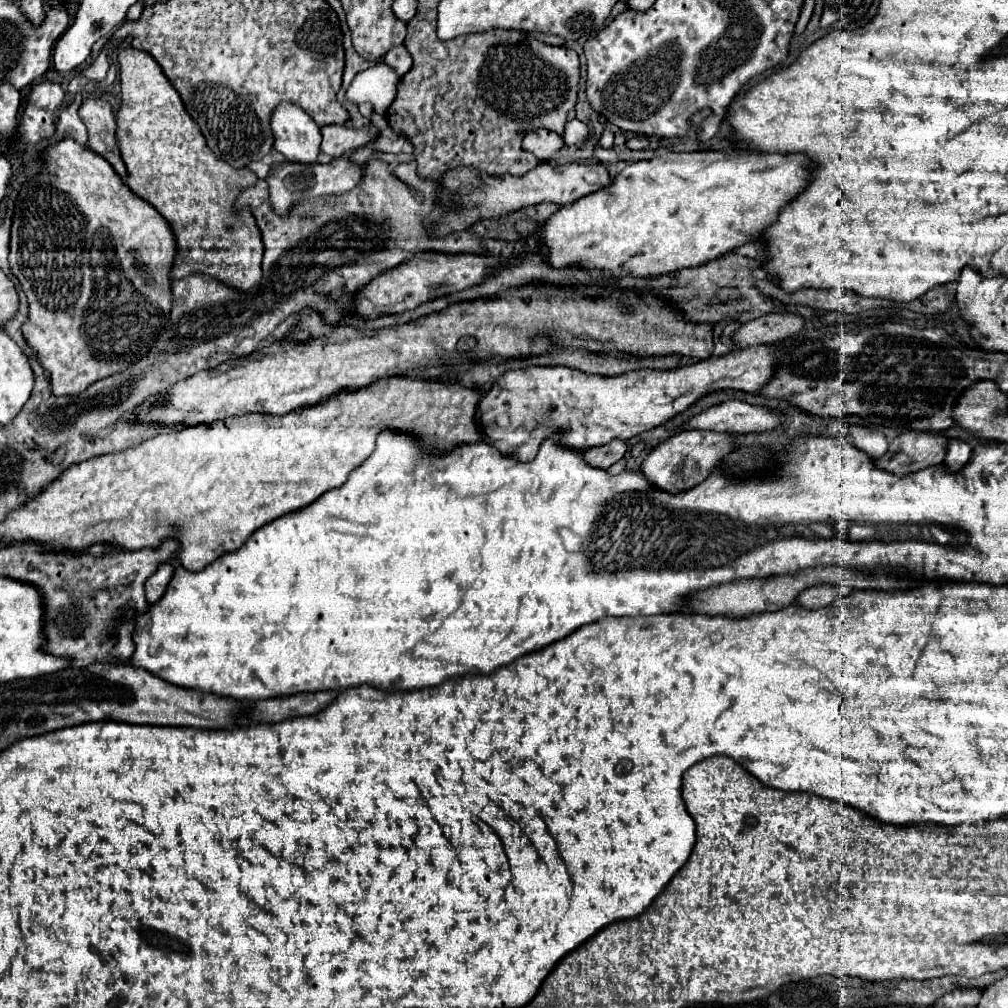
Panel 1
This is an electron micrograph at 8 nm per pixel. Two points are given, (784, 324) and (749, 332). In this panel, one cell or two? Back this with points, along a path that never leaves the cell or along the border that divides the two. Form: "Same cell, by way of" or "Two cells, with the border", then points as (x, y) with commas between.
Same cell, by way of (781, 327)

